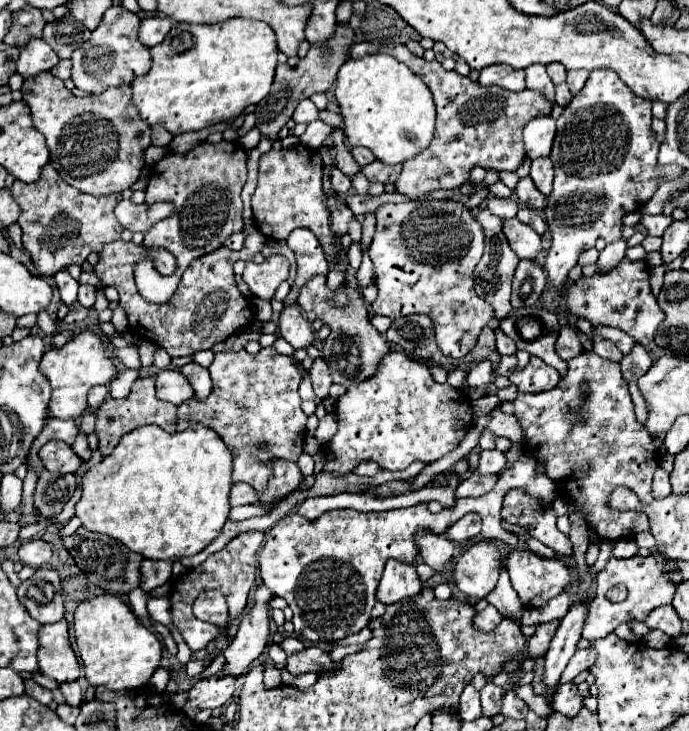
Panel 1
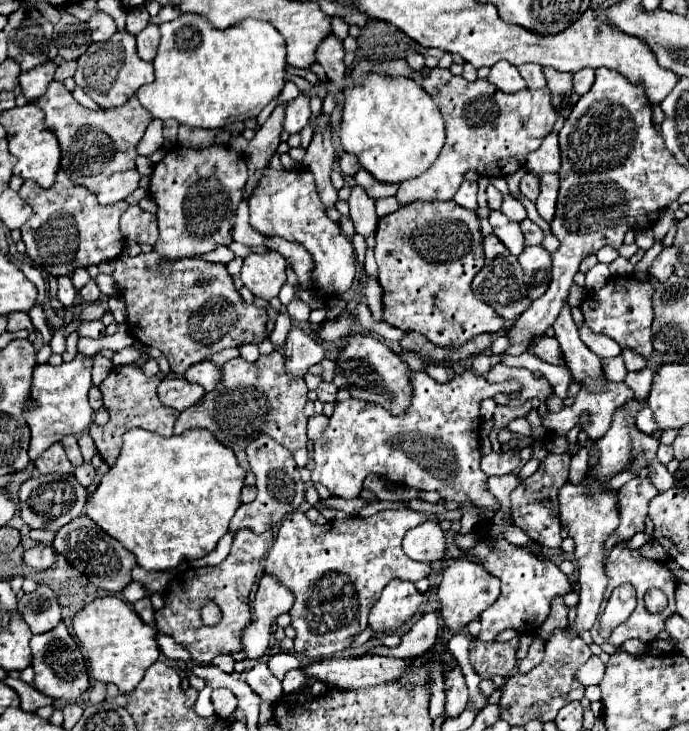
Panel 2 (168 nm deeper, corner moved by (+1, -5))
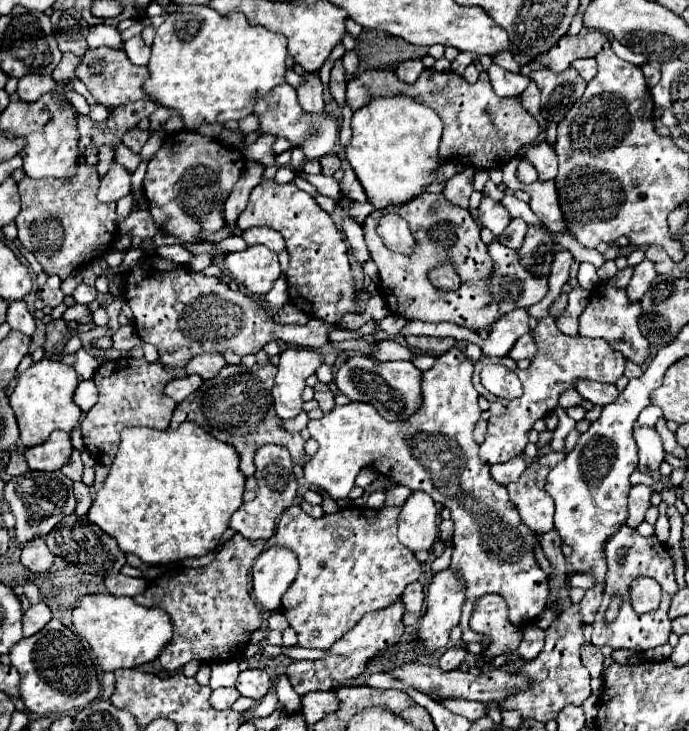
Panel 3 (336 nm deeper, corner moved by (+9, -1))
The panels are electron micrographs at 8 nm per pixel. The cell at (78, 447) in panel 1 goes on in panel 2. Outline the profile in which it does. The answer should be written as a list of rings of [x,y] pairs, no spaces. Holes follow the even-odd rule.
[[[81,463],[81,465],[77,465],[75,467],[75,477],[77,477],[77,481],[83,485],[83,487],[87,487],[87,485],[91,485],[93,483],[93,477],[95,477],[95,467],[91,465],[91,463]]]

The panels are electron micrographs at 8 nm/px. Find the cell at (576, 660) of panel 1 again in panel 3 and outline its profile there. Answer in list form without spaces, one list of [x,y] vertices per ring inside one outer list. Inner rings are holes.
[[[585,643],[585,645],[581,647],[581,661],[583,661],[583,665],[589,669],[591,677],[601,677],[605,657],[603,657],[603,653],[601,653],[599,647],[595,647],[595,645],[591,645],[591,643]]]

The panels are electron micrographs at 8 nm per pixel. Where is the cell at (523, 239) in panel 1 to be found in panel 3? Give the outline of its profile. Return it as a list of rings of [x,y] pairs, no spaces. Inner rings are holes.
[[[483,195],[483,199],[481,199],[479,209],[477,209],[477,215],[479,215],[479,223],[483,227],[487,227],[495,237],[499,237],[501,231],[505,231],[505,227],[511,221],[511,217],[505,211],[505,207],[499,201],[493,201],[487,195]]]

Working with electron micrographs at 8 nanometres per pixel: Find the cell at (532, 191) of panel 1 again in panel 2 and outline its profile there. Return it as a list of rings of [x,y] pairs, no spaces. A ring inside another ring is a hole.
[[[527,173],[523,179],[521,179],[521,195],[525,197],[525,199],[529,199],[529,201],[537,201],[537,197],[539,197],[539,183],[537,183],[537,177],[535,175],[531,175],[531,173]]]

